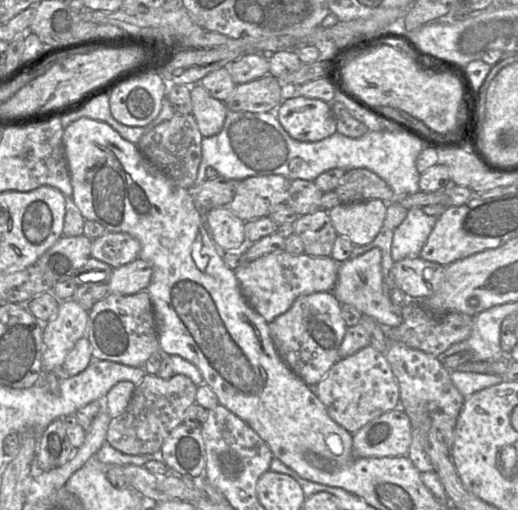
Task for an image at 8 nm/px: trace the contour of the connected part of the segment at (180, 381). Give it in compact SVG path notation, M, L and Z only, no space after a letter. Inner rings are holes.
M145 374L136 386L125 411L111 419L106 442L127 455L159 455L170 433L183 424L185 411L196 403L197 387L190 378L182 374L174 374L168 380Z

